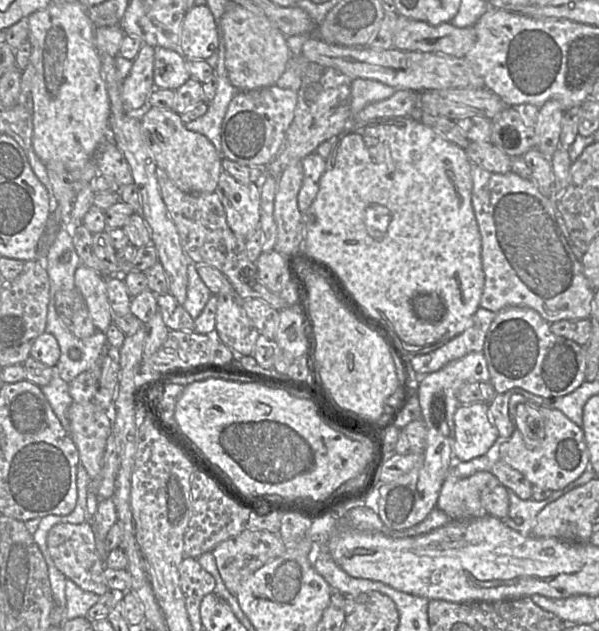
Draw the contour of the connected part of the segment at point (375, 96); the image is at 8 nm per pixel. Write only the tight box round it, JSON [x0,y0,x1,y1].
[351,78,397,114]

